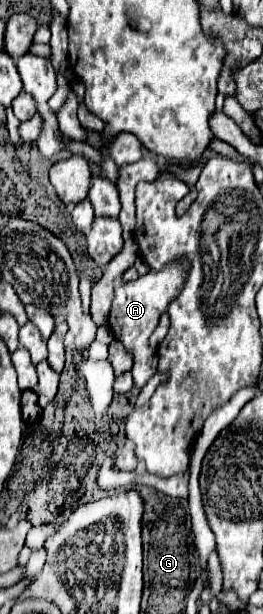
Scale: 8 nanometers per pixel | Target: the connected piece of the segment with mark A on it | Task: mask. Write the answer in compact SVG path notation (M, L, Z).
M176 261L168 265L166 269L154 273L148 271L146 275L134 279L134 281L124 281L122 285L114 287L114 301L110 307L110 317L108 317L108 327L114 333L118 341L124 343L126 351L132 355L134 365L132 365L132 375L134 375L134 385L140 389L146 385L146 381L156 373L158 365L158 355L150 349L148 337L152 335L154 327L158 325L158 317L166 311L168 303L178 295L178 289L184 283L184 275L188 271L186 261Z

